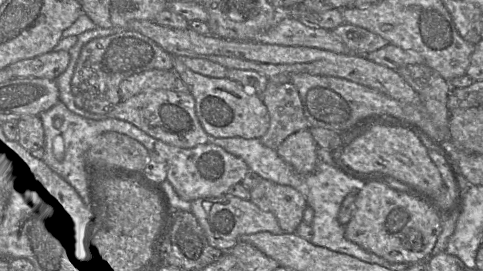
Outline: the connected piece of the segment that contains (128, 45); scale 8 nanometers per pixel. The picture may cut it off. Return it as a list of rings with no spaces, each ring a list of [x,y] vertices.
[[[131,30],[96,38],[81,50],[71,81],[72,94],[76,105],[90,113],[108,114],[121,101],[120,84],[132,75],[152,69],[174,70],[175,58],[150,38]]]

